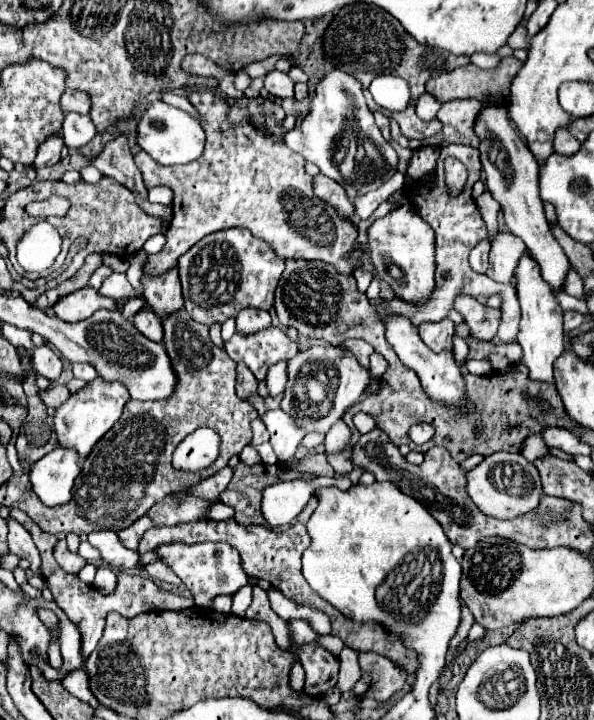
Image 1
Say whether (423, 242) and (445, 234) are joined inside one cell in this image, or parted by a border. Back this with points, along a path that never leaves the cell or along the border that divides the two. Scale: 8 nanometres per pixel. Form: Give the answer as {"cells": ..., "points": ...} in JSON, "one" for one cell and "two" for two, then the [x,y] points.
{"cells":"two","points":[[395,297],[400,298],[401,301],[409,305],[425,305],[431,299],[432,294],[435,293],[435,232],[430,224],[422,220],[411,206]]}

